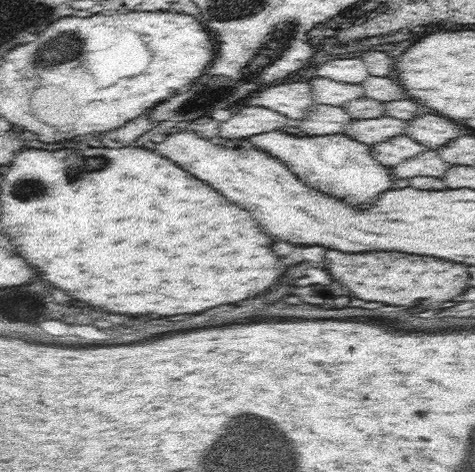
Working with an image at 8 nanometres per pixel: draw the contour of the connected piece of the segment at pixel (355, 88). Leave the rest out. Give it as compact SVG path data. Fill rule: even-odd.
M315 75L310 79L312 84L312 97L314 104L328 104L333 106L342 106L352 99L358 99L364 96L362 84L340 83L333 79L326 79Z

